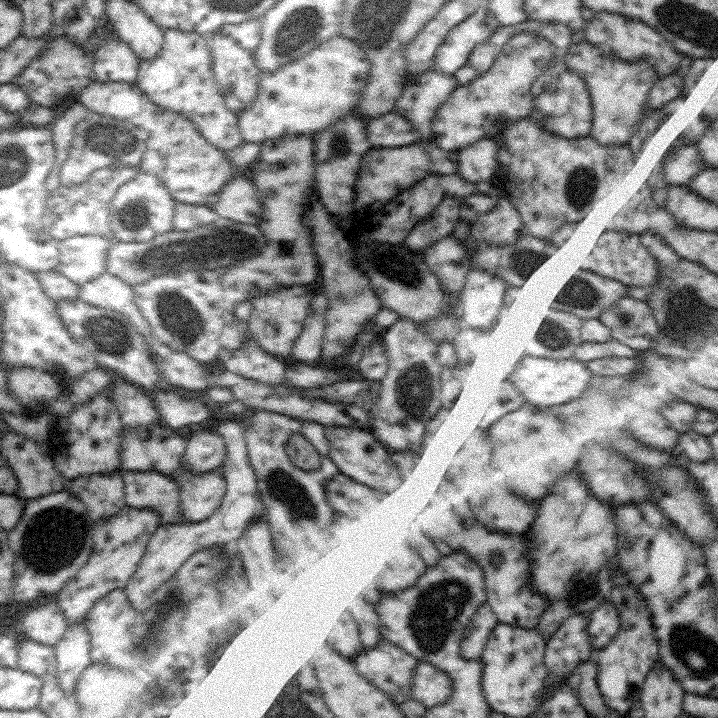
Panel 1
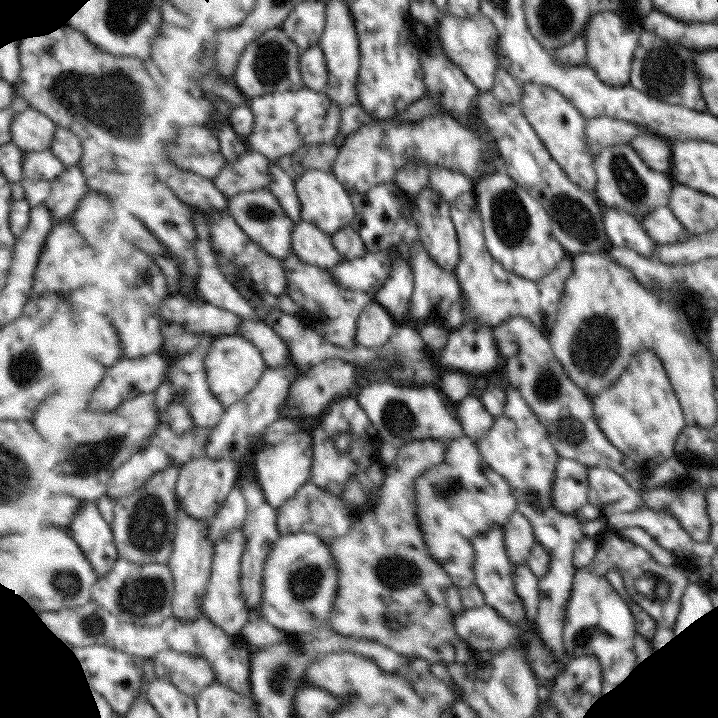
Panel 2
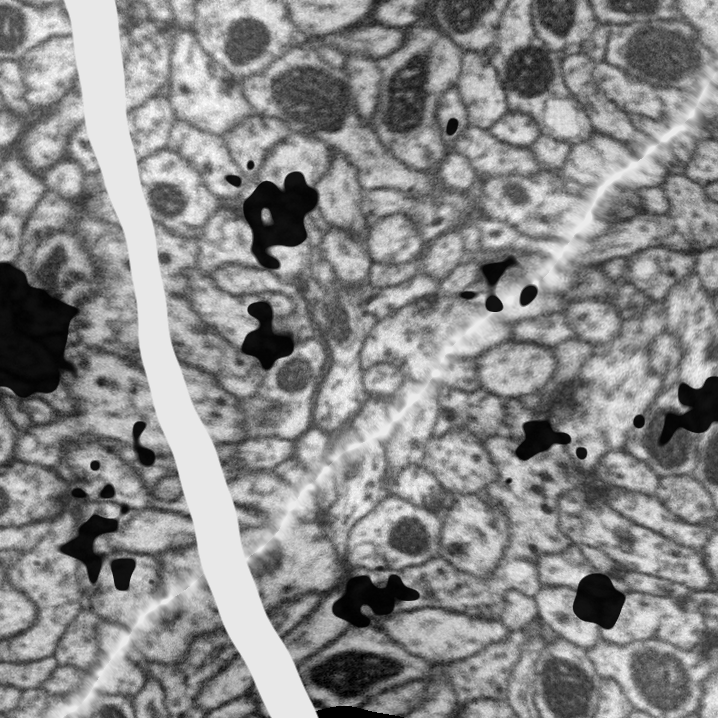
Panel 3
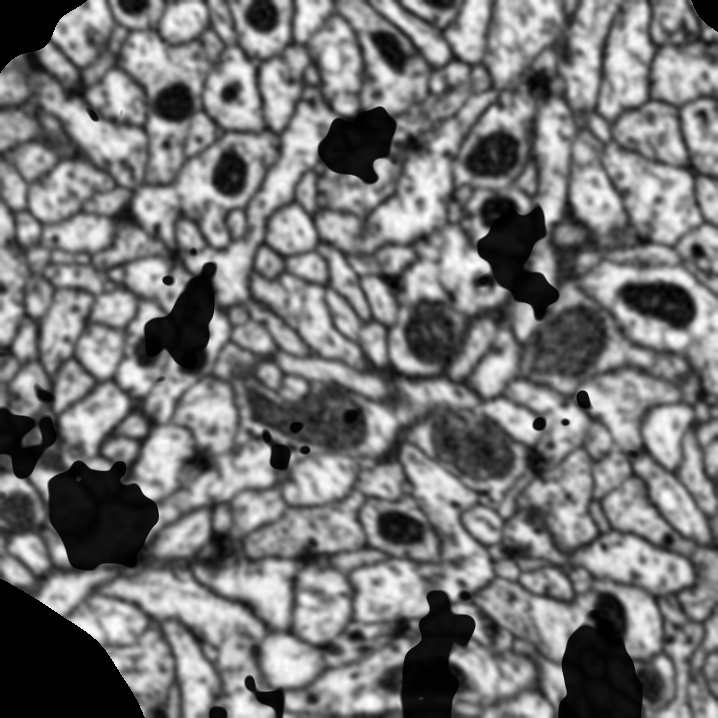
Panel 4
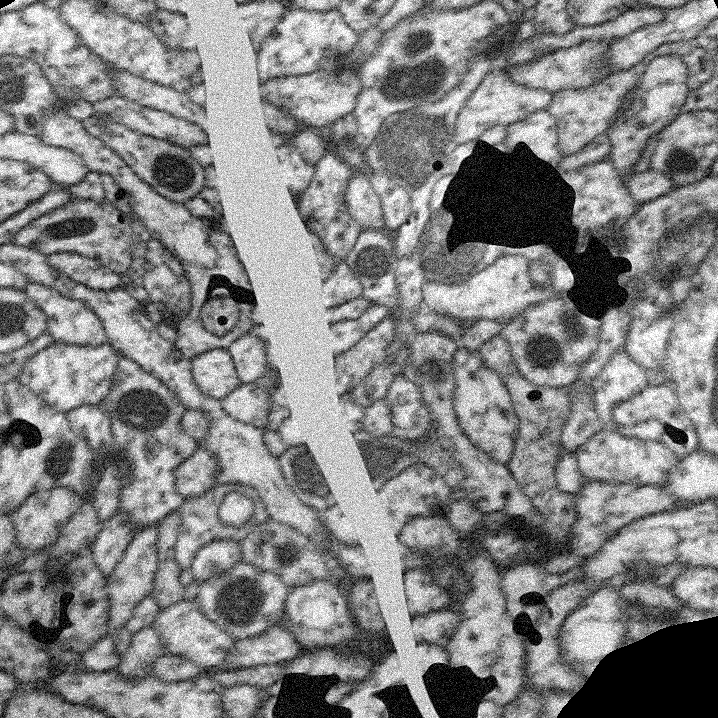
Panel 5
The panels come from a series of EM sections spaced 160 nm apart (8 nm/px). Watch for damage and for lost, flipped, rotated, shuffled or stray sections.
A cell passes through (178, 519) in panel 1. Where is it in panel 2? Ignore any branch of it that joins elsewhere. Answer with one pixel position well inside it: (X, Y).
(570, 492)

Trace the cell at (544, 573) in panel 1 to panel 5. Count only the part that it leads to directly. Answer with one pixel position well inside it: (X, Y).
(63, 166)

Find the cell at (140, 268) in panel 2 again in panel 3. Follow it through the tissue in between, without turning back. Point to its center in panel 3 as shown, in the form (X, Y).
(494, 159)

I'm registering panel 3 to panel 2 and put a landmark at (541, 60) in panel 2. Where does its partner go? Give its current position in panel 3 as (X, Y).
(535, 655)

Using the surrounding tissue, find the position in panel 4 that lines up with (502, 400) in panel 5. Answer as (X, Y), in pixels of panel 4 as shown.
(343, 491)

